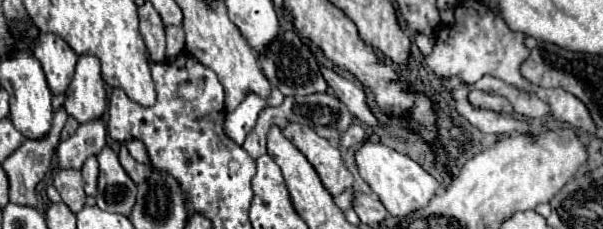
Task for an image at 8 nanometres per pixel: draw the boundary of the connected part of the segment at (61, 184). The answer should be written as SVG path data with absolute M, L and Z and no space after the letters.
M60 170L54 176L54 186L56 186L58 194L62 196L62 202L72 212L82 210L84 200L86 200L86 194L84 194L84 188L82 188L80 170Z

